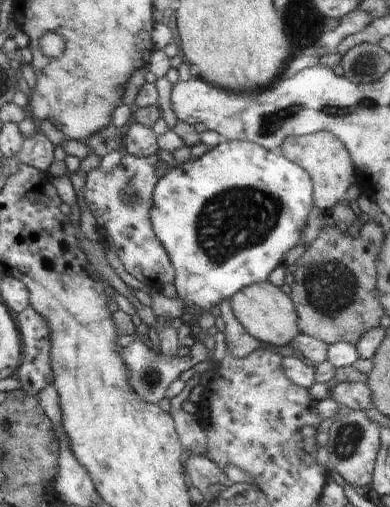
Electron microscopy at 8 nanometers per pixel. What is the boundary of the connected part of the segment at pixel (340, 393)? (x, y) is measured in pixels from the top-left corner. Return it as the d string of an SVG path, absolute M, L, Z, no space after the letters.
M340 382L330 384L330 396L334 398L344 410L368 410L374 407L372 392L366 382Z

